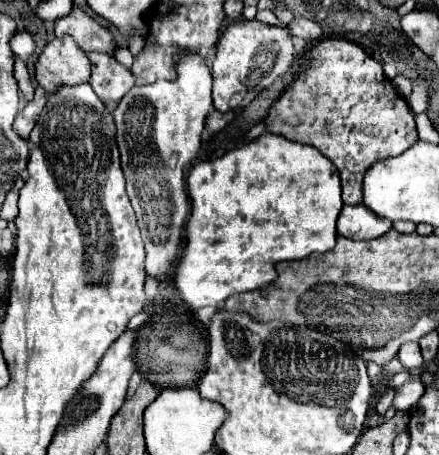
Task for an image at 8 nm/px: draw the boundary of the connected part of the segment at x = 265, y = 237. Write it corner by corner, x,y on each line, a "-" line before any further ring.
263,133
227,155
197,163
187,177
191,213
185,225
183,253
175,263
175,287
191,309
219,307
237,293
259,289
275,281
275,263
303,259
311,253
325,253
337,241
337,215
343,207
339,173
327,157
311,145
289,141
281,135

